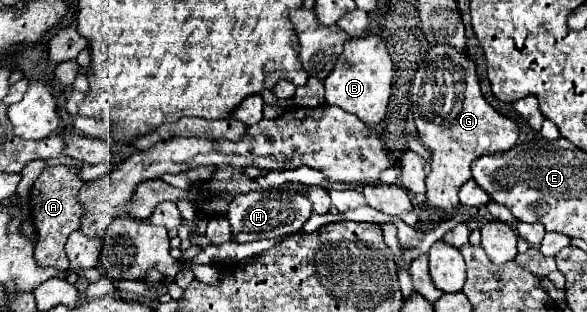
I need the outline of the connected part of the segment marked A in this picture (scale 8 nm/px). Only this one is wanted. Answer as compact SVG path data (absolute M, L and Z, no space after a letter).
M48 165L36 179L36 183L30 189L28 195L28 207L30 207L30 221L36 231L36 245L34 245L34 257L38 265L42 267L54 267L62 273L70 269L68 257L64 253L64 243L72 231L78 229L80 217L82 217L82 207L76 203L78 189L84 185L80 179L80 169L78 167L68 167L68 165Z

